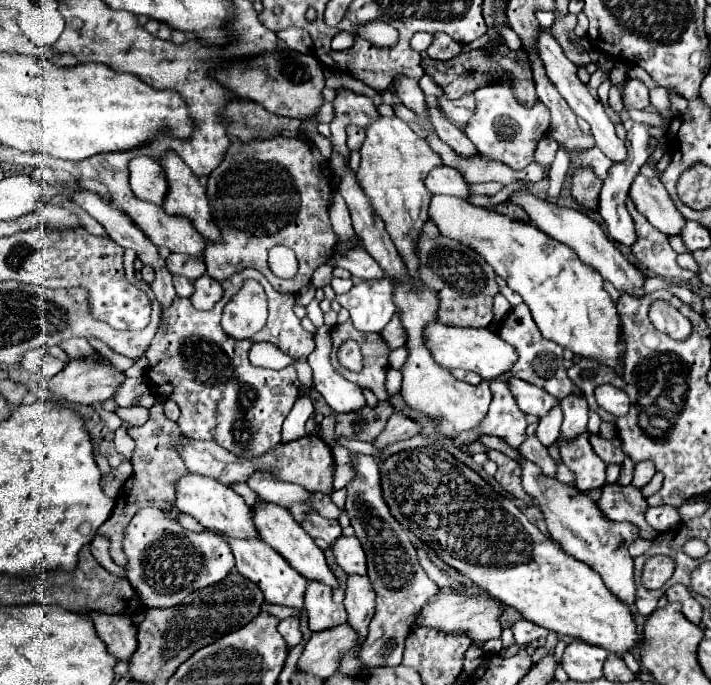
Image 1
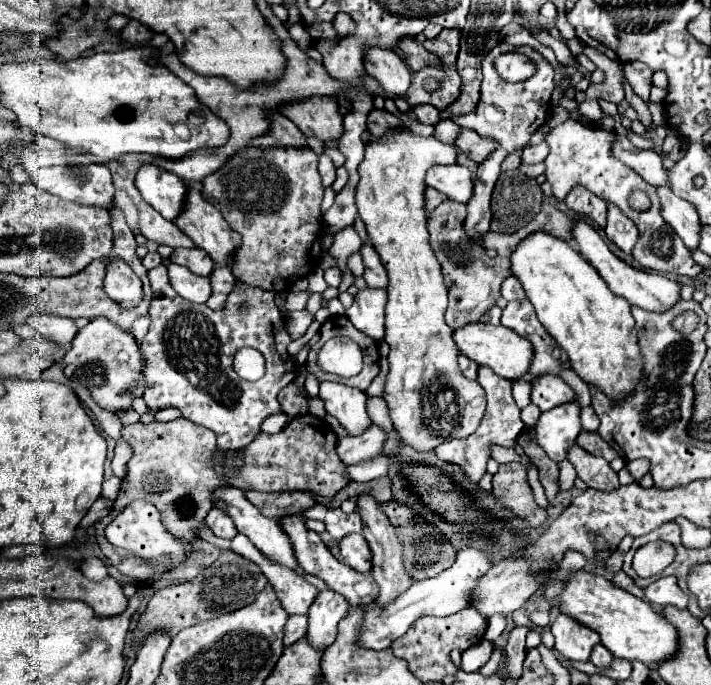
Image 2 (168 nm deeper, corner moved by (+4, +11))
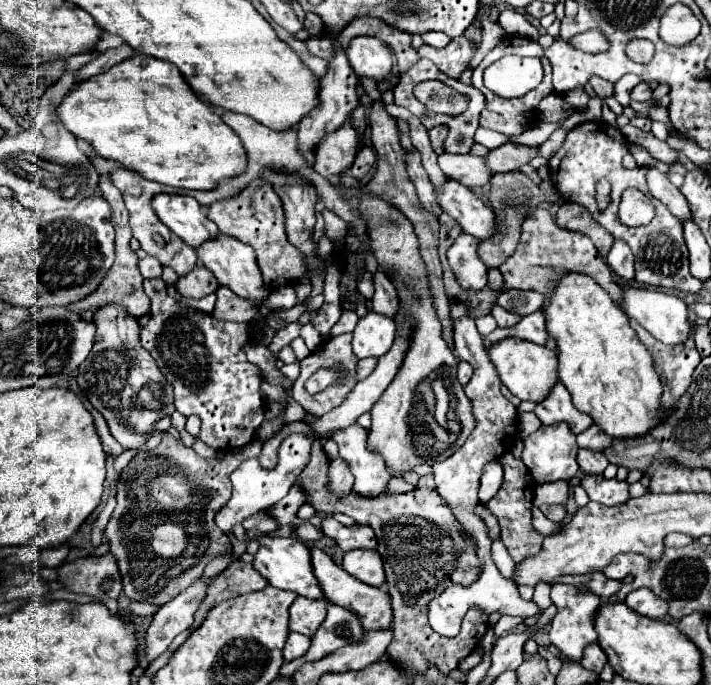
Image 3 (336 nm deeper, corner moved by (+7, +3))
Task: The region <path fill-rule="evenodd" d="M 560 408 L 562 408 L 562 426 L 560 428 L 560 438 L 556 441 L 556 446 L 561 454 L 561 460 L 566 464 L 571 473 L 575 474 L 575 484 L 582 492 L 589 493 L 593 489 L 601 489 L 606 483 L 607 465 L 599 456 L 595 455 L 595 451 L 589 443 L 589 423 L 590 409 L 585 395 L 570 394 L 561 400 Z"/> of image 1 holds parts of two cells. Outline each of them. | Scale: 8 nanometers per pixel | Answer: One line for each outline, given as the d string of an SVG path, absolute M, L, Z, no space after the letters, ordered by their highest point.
M570 394L561 400L562 426L560 436L566 440L576 438L589 430L590 409L585 395Z
M588 430L570 441L561 437L556 441L562 462L575 474L576 487L585 493L601 489L606 483L607 465L595 455L589 435Z

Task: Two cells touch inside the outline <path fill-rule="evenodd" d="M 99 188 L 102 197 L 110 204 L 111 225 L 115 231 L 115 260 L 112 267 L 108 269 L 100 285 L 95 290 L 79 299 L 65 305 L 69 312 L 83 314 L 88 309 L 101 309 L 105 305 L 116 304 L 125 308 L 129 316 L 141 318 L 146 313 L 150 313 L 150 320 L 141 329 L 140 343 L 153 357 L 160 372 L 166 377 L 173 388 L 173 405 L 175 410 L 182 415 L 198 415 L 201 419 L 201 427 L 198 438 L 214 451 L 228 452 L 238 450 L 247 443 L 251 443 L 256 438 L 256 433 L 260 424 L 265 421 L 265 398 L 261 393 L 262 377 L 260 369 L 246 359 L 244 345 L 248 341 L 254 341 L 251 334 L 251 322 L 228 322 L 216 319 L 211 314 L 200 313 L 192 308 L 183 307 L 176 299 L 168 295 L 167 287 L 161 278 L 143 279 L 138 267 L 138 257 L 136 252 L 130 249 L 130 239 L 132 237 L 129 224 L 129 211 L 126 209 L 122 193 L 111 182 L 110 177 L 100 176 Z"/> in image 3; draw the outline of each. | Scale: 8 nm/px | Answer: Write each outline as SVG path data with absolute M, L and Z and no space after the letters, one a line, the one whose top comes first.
M100 176L99 180L102 197L110 204L111 208L111 225L115 231L114 264L108 269L100 285L95 290L86 295L86 297L79 299L79 301L65 305L65 308L68 308L69 312L82 315L88 309L96 310L105 308L105 305L116 304L121 308L125 308L129 316L141 318L149 312L151 301L143 289L143 278L138 267L139 259L137 254L130 249L132 234L129 224L129 211L125 207L122 193L114 186L110 177Z
M161 278L143 279L143 289L151 301L150 320L141 329L140 343L153 357L160 372L173 388L173 405L182 415L198 415L201 427L198 438L214 451L238 450L256 438L260 424L265 421L265 398L261 393L260 369L246 359L244 345L254 341L251 322L228 322L211 314L183 307L168 295Z

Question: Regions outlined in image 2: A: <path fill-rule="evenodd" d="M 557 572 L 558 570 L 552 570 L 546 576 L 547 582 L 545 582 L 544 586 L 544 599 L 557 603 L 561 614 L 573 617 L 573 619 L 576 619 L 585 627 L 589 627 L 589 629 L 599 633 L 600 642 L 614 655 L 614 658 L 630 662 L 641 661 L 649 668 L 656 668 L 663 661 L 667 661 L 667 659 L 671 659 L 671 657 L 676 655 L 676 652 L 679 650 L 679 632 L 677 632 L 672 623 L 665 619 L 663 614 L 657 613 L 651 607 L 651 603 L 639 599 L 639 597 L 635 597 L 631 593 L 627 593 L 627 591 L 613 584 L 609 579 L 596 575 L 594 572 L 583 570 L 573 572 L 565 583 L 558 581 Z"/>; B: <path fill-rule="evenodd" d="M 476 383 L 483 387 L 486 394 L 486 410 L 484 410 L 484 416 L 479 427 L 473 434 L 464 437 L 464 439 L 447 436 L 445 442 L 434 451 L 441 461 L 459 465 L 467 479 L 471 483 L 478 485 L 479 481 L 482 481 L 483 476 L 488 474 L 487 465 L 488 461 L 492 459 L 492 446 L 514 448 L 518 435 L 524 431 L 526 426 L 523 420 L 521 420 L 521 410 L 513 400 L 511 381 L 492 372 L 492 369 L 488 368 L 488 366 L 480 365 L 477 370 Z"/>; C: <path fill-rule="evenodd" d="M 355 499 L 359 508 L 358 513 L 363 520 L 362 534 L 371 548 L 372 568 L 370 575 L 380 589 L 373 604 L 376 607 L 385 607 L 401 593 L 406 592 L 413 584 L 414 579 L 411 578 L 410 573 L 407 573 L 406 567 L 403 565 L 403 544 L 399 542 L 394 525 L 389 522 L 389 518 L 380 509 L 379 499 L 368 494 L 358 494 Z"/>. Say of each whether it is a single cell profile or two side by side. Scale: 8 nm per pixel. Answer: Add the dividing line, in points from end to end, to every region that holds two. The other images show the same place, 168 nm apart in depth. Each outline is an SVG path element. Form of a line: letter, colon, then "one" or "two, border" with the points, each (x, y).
A: one
B: one
C: one

